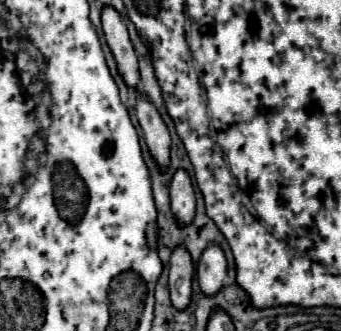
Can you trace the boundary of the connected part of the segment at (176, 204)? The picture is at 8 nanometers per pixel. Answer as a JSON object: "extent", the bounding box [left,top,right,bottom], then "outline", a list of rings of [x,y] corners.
{"extent":[169,168,195,224],"outline":[[[179,168],[173,174],[169,194],[171,194],[171,210],[177,216],[177,220],[181,220],[181,224],[187,224],[189,220],[193,220],[195,196],[193,196],[191,178],[183,168]]]}

